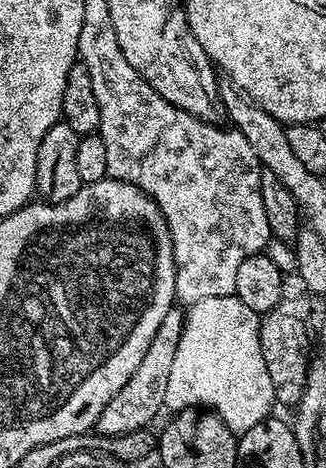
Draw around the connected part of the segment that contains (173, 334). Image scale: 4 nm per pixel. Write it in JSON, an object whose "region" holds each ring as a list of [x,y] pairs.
{"region":[[[175,305],[168,309],[164,321],[160,321],[160,329],[156,329],[156,337],[152,337],[152,345],[148,345],[148,353],[144,353],[136,373],[128,377],[124,389],[104,405],[104,413],[100,413],[96,424],[97,434],[106,439],[114,439],[117,435],[127,435],[147,430],[150,422],[165,408],[168,376],[171,374],[172,361],[175,360],[176,347],[180,345],[180,335],[184,333],[186,311]]]}

